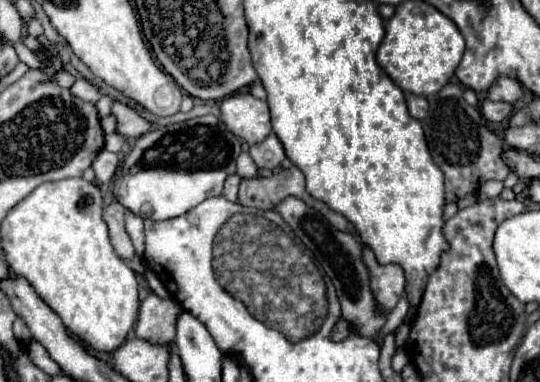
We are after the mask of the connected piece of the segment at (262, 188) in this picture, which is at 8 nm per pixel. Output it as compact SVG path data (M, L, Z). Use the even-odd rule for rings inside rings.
M291 166L289 170L279 170L269 178L243 178L237 194L239 204L249 208L259 208L259 210L271 210L271 200L281 202L287 196L303 198L307 206L319 210L335 228L353 232L353 226L341 214L333 212L325 202L315 200L305 190L305 176L297 166Z

